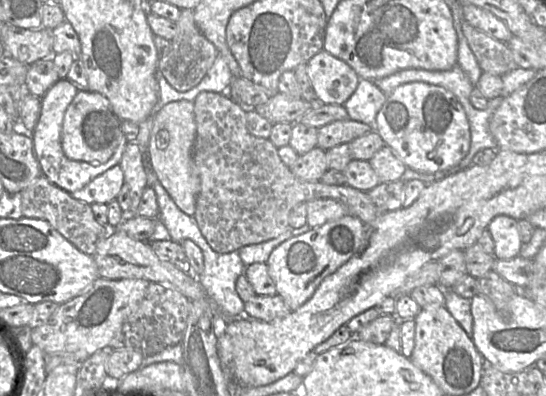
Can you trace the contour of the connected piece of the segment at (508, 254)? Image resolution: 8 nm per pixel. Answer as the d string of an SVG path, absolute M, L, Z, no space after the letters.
M496 216L487 229L494 241L493 257L510 260L519 256L522 242L518 230L518 221L509 216Z

